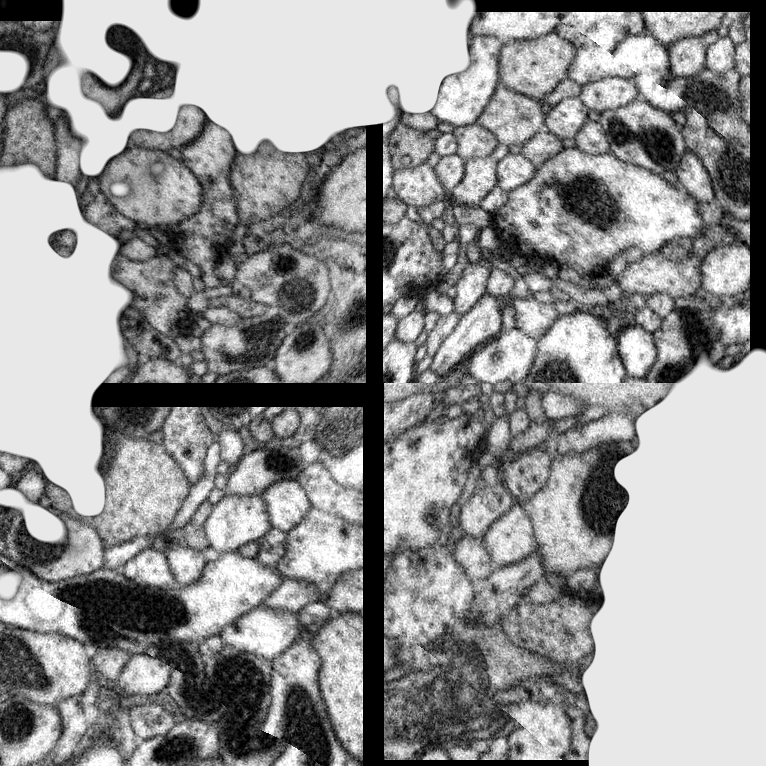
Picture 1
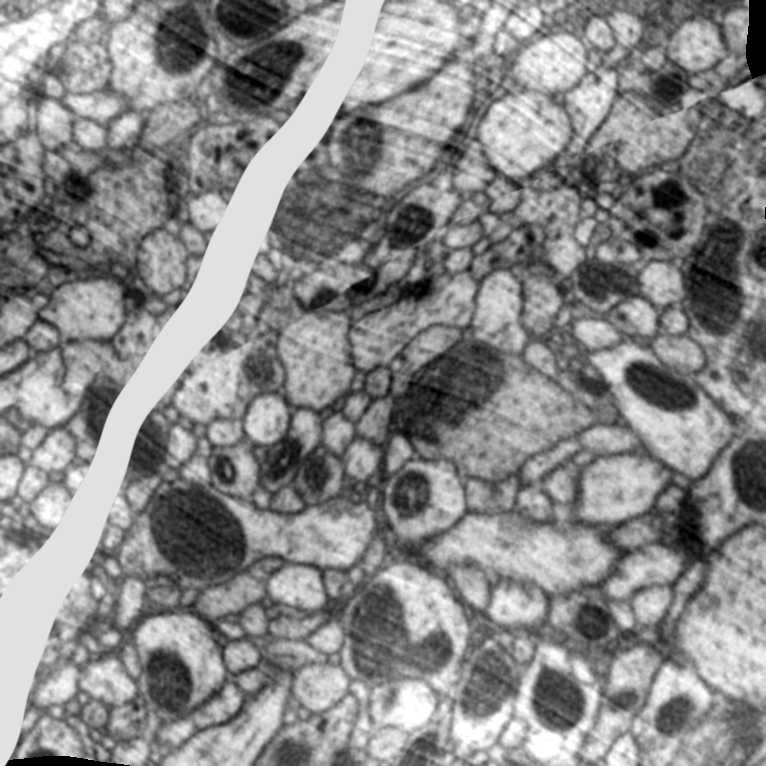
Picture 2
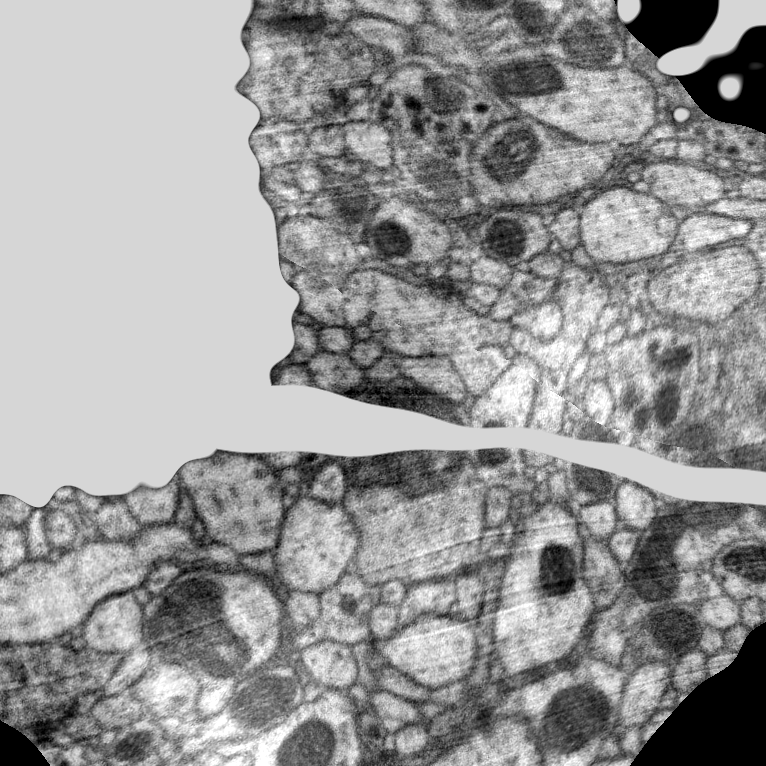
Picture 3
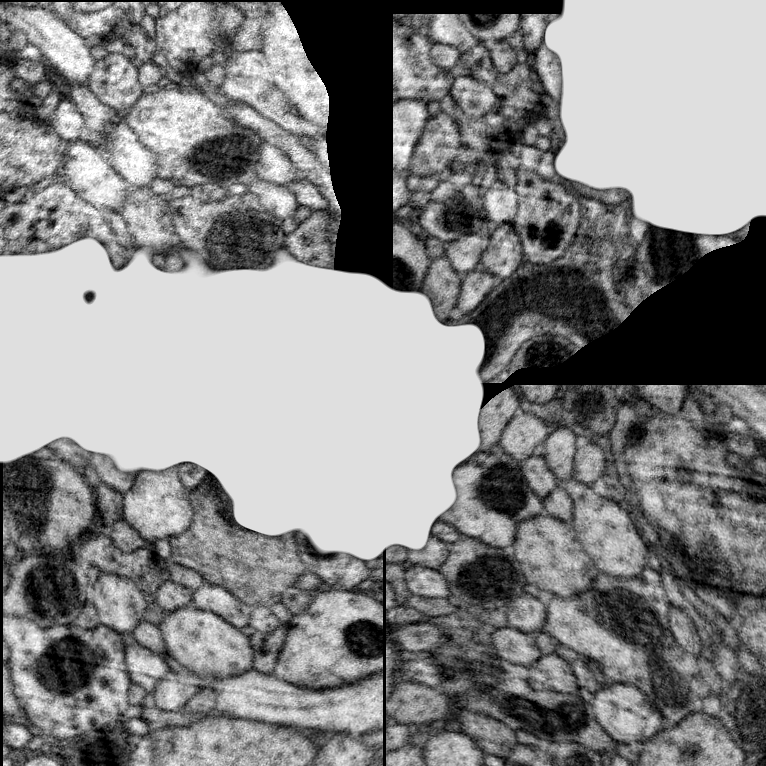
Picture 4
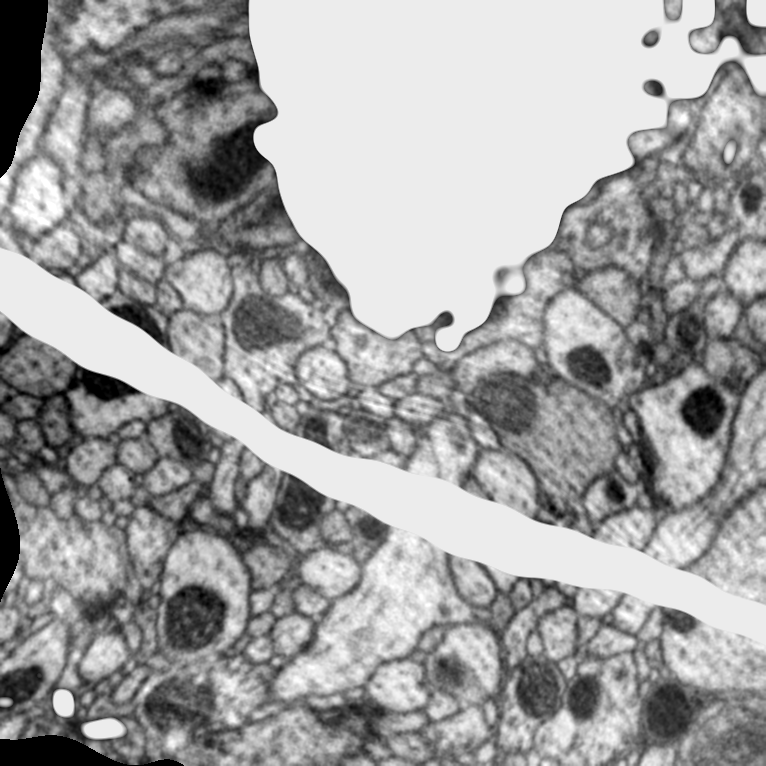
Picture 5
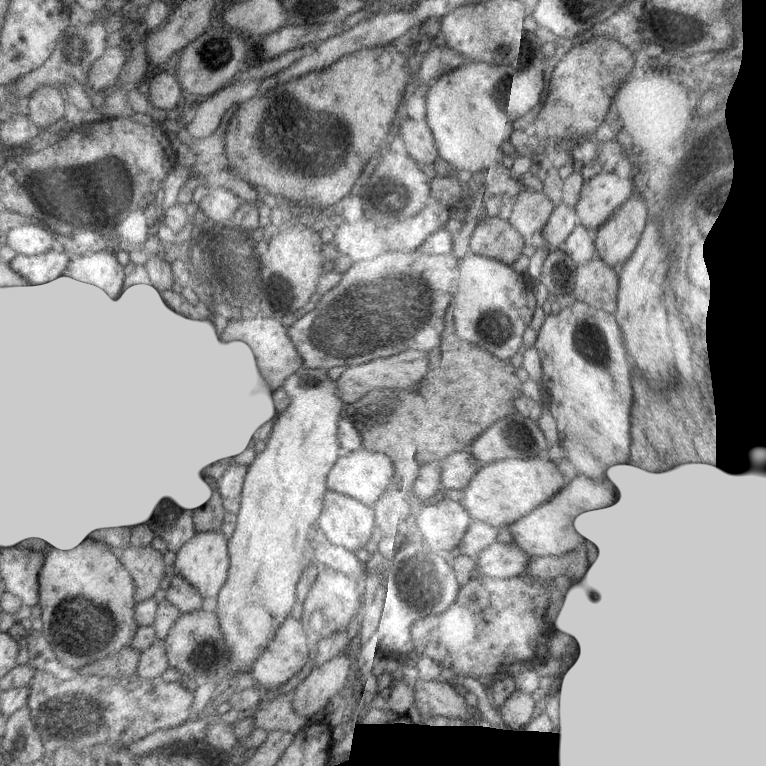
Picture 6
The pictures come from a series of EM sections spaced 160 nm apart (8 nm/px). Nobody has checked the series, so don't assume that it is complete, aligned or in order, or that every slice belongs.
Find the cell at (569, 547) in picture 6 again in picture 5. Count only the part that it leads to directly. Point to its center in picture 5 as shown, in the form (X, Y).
(763, 446)

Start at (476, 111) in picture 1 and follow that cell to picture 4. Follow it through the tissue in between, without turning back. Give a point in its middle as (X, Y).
(484, 497)

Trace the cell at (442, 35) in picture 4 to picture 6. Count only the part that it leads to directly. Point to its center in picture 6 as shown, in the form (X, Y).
(364, 242)

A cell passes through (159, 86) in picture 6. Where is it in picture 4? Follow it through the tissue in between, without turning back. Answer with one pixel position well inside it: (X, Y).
(65, 121)

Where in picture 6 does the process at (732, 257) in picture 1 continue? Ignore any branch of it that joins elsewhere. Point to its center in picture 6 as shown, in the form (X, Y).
(205, 558)

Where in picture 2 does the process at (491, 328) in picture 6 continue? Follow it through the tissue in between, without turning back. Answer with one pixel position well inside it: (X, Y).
(496, 321)

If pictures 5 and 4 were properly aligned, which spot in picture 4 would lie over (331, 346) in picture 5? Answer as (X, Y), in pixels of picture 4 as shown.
(672, 724)

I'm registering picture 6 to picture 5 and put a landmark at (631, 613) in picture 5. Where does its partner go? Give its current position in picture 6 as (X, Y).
(554, 530)

